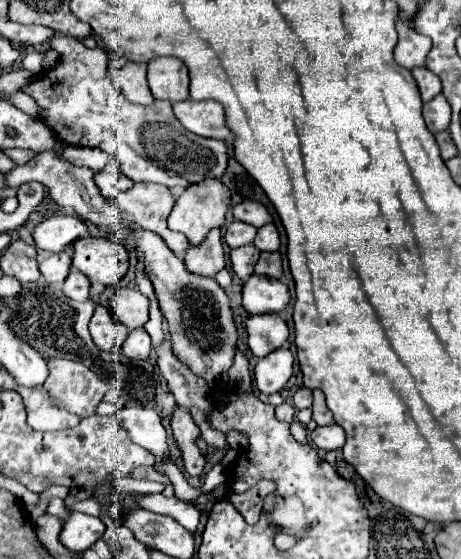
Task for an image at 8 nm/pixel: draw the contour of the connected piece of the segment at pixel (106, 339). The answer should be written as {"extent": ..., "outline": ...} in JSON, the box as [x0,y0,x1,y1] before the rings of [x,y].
{"extent":[90,306,128,352],"outline":[[[104,306],[96,308],[90,320],[90,336],[100,350],[116,352],[116,348],[121,346],[128,335],[127,328],[114,319],[114,316]]]}

